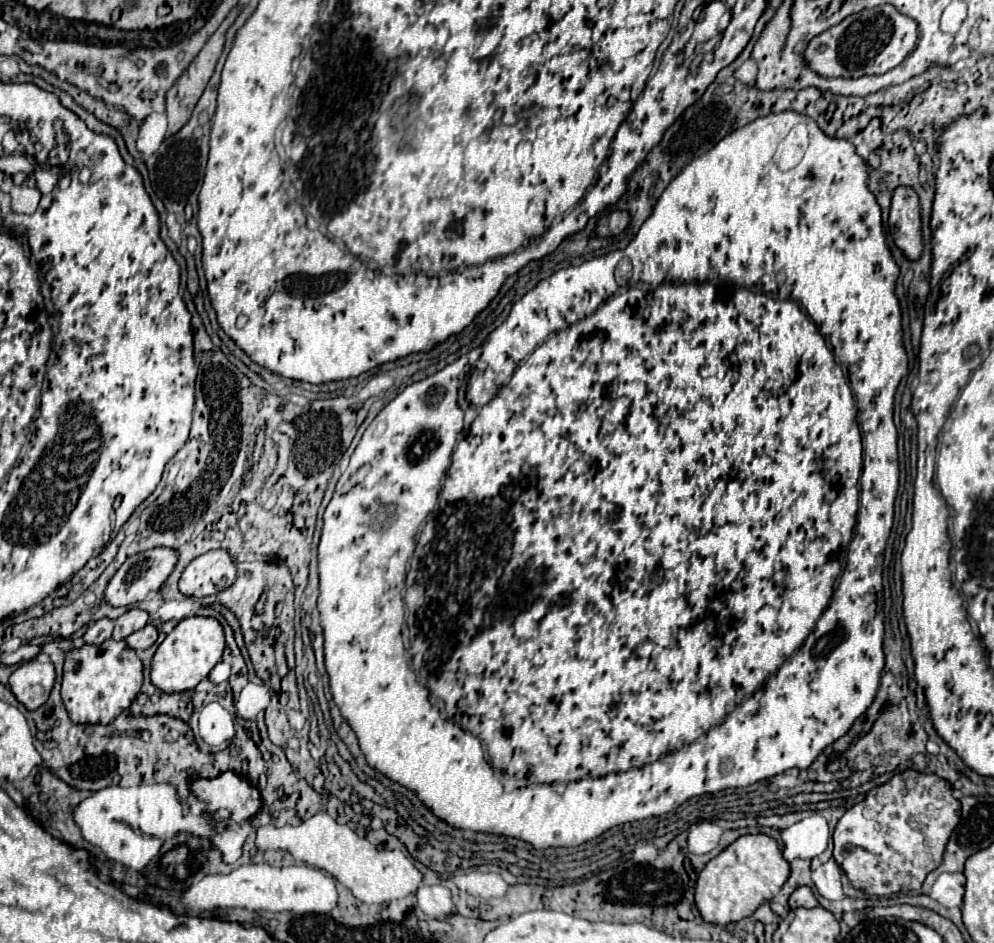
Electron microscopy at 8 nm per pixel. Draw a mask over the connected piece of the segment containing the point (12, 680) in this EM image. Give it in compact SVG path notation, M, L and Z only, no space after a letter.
M33 659L21 663L9 677L9 689L29 711L39 709L51 695L55 685L55 669L49 659Z

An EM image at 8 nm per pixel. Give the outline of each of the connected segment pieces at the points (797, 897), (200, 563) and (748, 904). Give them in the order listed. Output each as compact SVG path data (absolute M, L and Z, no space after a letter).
M799 887L791 897L789 897L789 905L791 909L797 909L797 907L805 907L805 909L813 909L813 907L819 907L819 901L815 899L813 891L809 887Z
M215 549L185 567L179 579L179 591L189 597L207 597L227 589L235 581L235 575L237 569L231 555L223 549Z
M743 835L715 859L711 859L697 877L695 905L703 921L713 925L737 923L751 917L759 905L771 901L789 877L789 863L783 859L781 849L769 835Z

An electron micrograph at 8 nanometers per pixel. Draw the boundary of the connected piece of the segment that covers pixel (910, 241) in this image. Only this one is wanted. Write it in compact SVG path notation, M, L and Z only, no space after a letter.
M897 187L891 199L891 215L889 223L893 231L895 245L909 257L917 259L923 251L921 243L921 215L919 215L919 199L911 187Z

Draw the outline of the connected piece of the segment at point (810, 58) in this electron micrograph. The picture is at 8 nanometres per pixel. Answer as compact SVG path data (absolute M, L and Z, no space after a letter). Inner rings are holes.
M879 5L849 15L841 23L819 33L815 39L809 41L807 49L803 51L803 57L809 69L821 77L857 79L863 75L879 75L889 71L891 67L897 67L915 47L915 39L917 39L917 23L911 17L901 15L891 5ZM819 43L827 45L823 53L815 51Z

